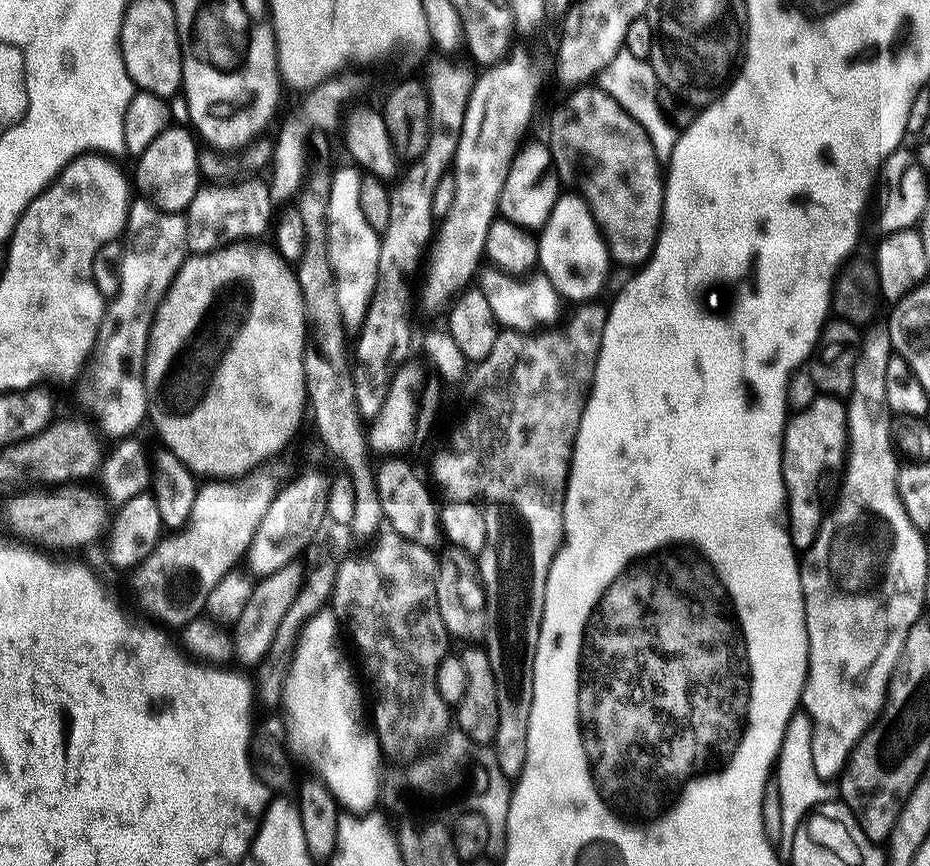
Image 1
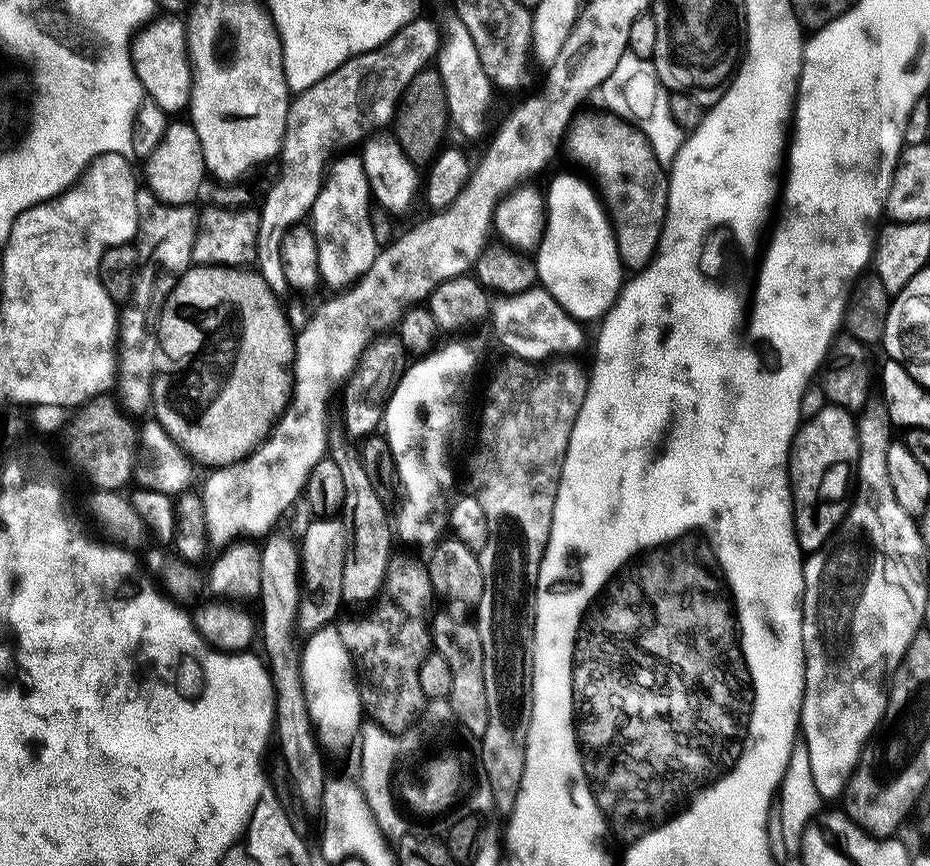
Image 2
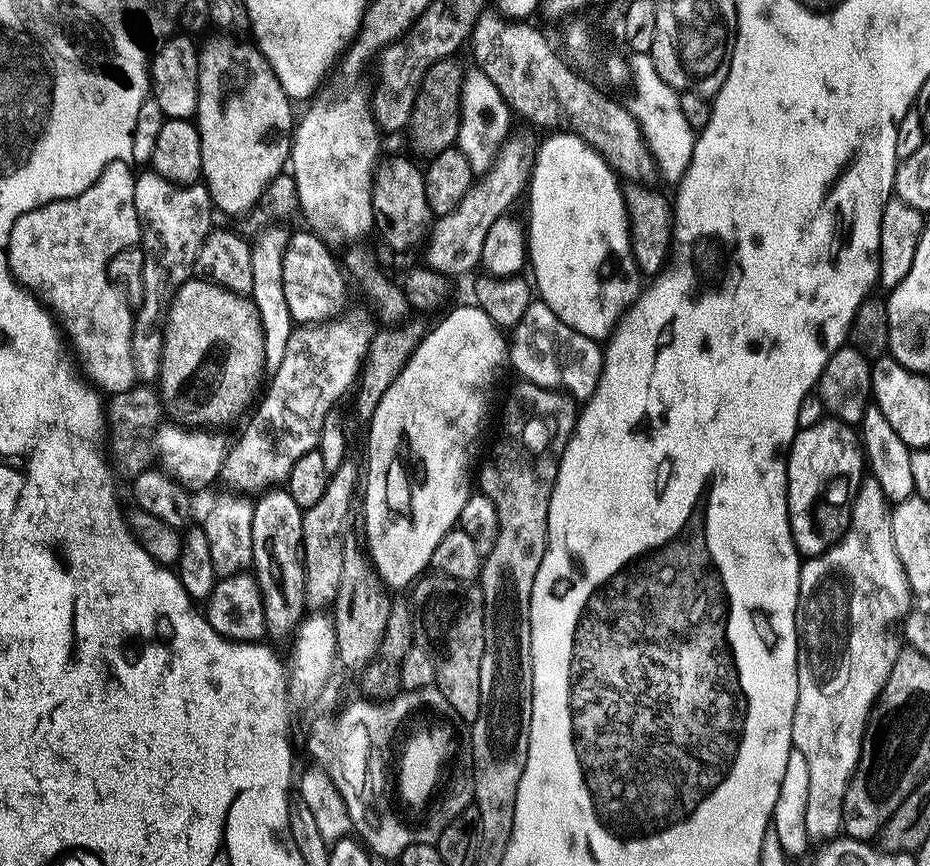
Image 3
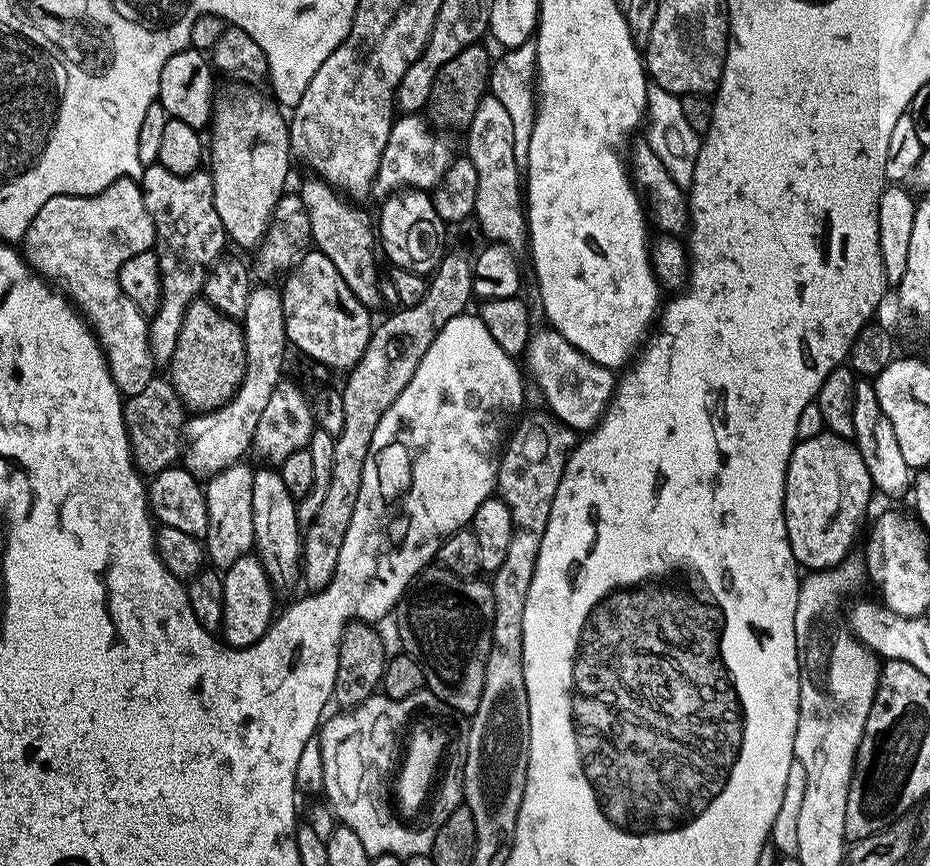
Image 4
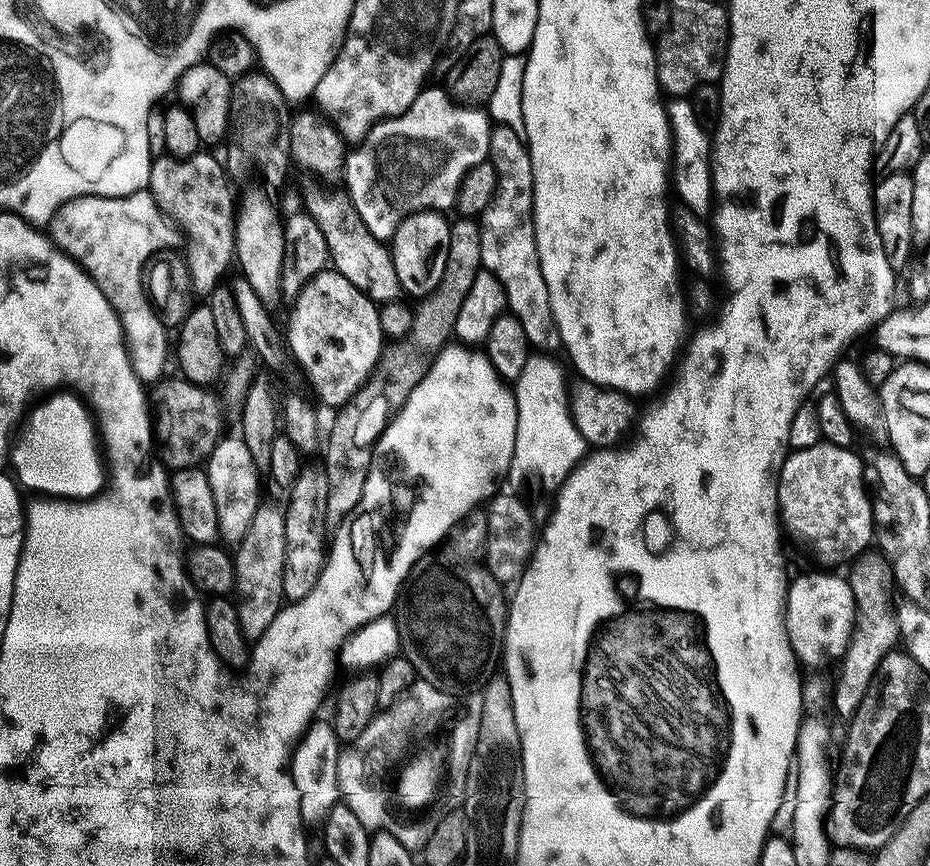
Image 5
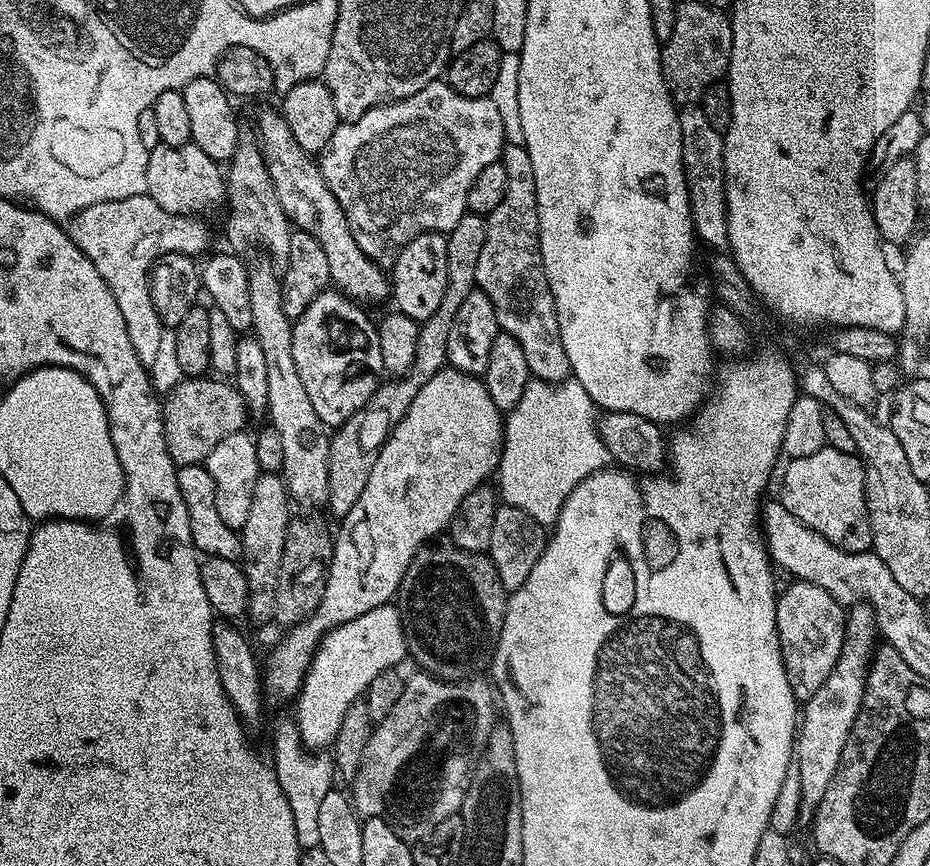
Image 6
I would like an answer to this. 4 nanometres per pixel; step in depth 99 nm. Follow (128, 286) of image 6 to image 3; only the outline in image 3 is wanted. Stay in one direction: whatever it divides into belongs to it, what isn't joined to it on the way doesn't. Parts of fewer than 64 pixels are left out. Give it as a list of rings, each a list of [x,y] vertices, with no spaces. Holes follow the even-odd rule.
[[[115,160],[82,194],[55,200],[22,214],[22,218],[14,222],[14,230],[10,230],[6,245],[12,277],[20,283],[20,287],[35,294],[56,317],[71,351],[78,360],[80,355],[83,375],[89,381],[96,376],[137,376],[132,357],[134,312],[118,289],[108,281],[110,258],[122,250],[137,247],[142,240],[138,210],[134,206],[135,181],[133,165],[127,160]]]

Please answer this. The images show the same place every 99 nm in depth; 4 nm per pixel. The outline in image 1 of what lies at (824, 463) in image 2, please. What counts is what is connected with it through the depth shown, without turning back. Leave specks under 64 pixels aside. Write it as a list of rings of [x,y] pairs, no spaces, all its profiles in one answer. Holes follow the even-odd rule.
[[[818,394],[784,425],[786,523],[792,545],[806,550],[814,542],[837,495],[848,454],[848,409],[843,399]]]

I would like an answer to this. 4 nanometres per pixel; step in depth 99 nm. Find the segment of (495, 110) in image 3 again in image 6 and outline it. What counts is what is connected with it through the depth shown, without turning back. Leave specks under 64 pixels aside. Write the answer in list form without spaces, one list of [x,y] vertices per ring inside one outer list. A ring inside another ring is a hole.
[[[510,143],[504,145],[502,162],[506,166],[506,195],[486,217],[486,246],[482,246],[482,254],[478,254],[476,288],[494,302],[501,329],[518,338],[526,354],[529,373],[546,383],[561,384],[572,376],[572,367],[562,346],[554,294],[542,262],[534,166],[524,145]]]

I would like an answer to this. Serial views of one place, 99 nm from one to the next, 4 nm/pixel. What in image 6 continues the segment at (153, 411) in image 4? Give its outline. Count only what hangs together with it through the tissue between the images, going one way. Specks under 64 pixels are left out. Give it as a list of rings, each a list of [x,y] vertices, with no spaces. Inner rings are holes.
[[[207,375],[185,378],[163,397],[166,444],[177,466],[204,464],[210,450],[214,450],[222,438],[245,431],[244,419],[249,419],[250,413],[235,383],[224,378],[208,379]]]

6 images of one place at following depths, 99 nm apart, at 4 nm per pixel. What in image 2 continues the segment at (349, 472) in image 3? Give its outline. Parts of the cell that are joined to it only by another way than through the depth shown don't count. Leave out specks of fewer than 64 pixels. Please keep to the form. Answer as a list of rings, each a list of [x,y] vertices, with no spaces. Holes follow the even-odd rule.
[[[343,519],[316,520],[304,532],[304,537],[299,537],[300,545],[300,601],[298,602],[298,618],[296,627],[301,633],[311,634],[320,628],[327,628],[340,612],[340,607],[345,607],[346,601],[342,594],[342,570],[346,570],[348,557],[349,527]]]

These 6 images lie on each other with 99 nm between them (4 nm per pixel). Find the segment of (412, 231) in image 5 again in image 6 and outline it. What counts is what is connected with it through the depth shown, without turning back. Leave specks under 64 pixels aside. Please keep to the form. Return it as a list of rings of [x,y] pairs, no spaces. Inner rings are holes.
[[[423,232],[418,234],[396,255],[390,268],[390,296],[396,304],[395,311],[423,322],[429,320],[442,306],[446,294],[448,275],[446,274],[446,246],[448,238],[442,232]]]

